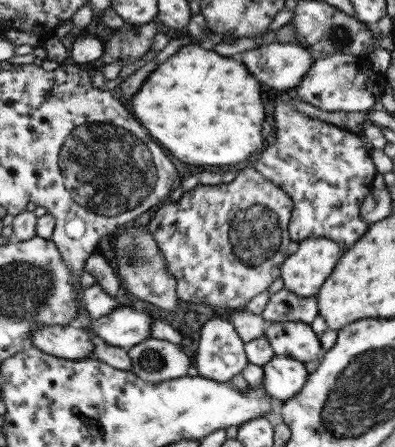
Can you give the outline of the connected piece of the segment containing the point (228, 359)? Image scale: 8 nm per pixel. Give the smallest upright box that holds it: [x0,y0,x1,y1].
[194,312,248,383]

